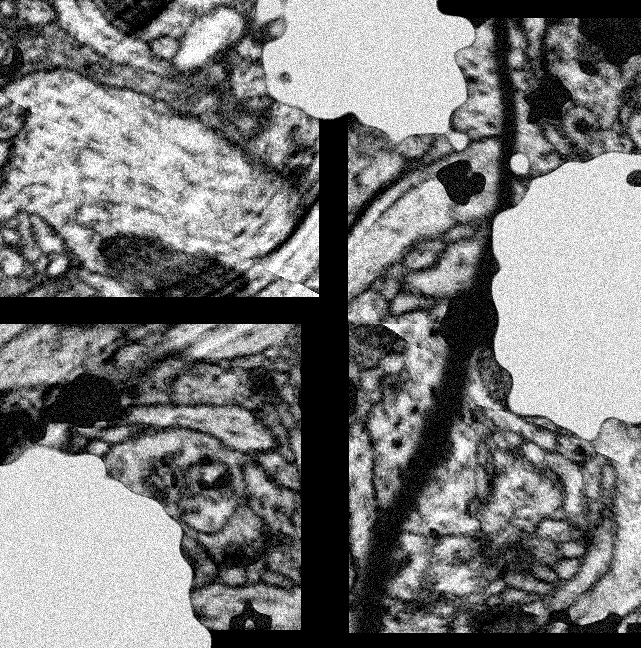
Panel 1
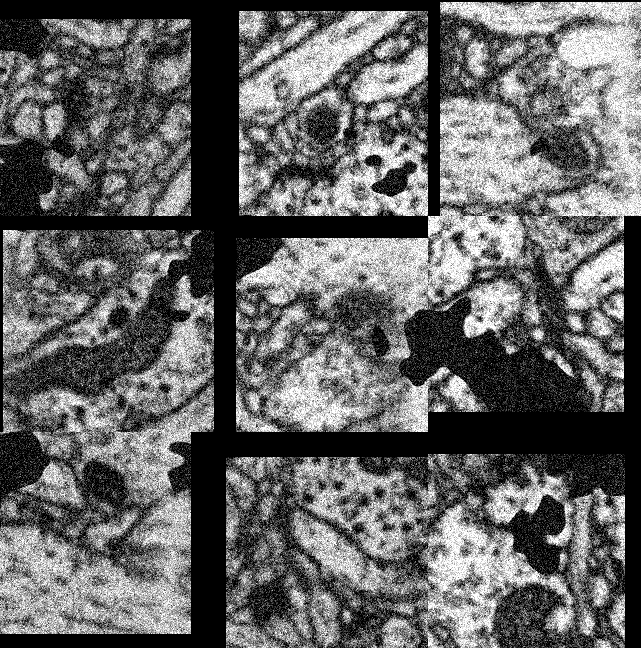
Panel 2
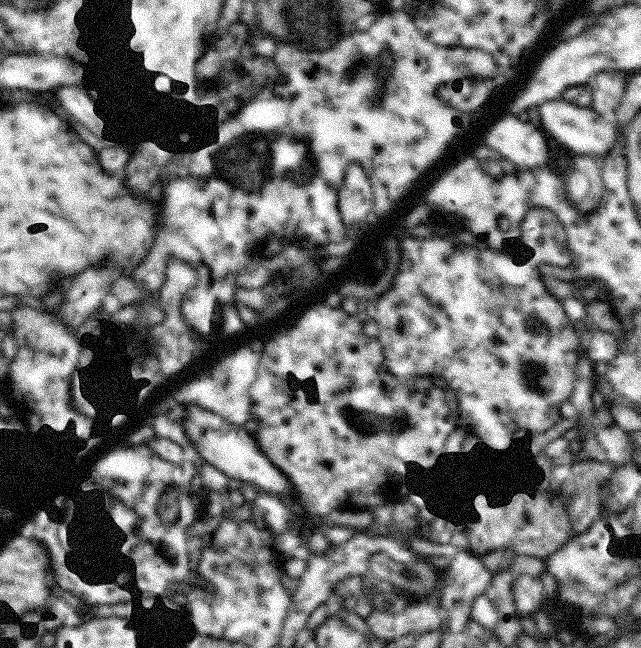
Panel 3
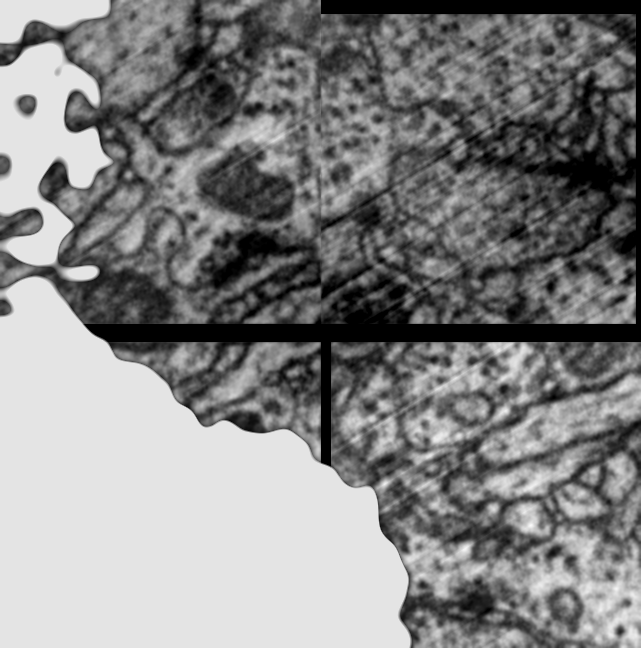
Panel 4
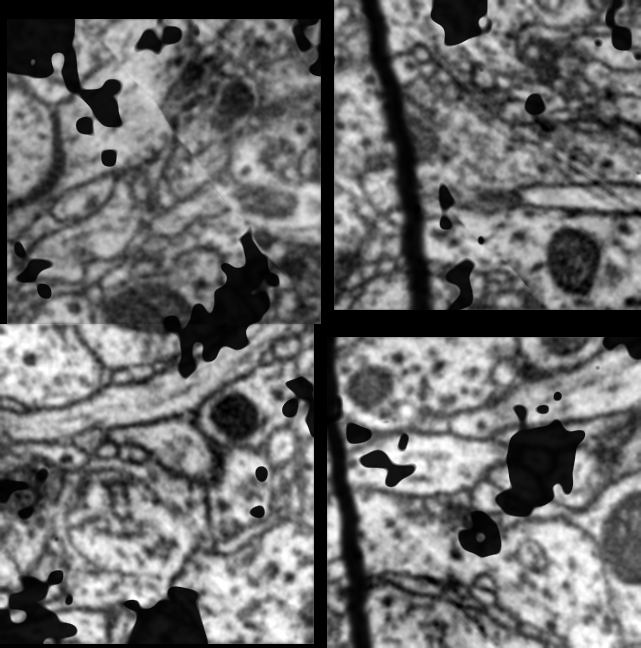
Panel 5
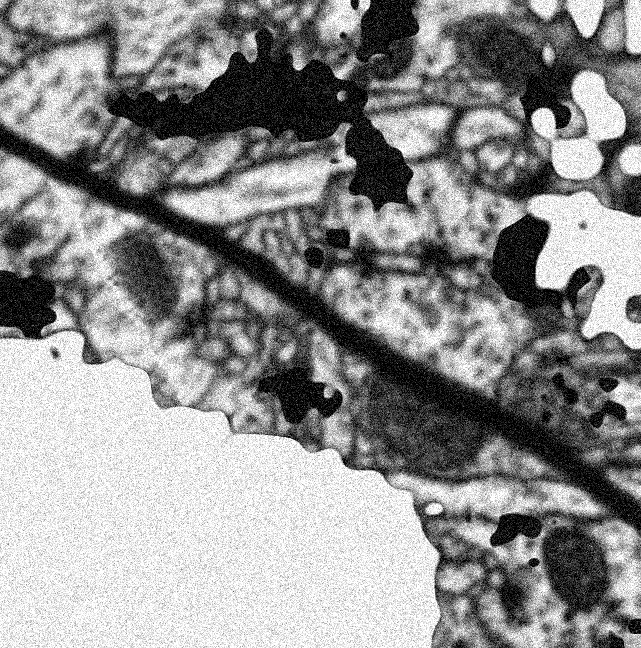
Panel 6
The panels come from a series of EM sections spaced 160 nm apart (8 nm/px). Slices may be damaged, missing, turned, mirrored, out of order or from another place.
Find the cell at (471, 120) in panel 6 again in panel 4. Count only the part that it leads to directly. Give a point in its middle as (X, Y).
(578, 504)

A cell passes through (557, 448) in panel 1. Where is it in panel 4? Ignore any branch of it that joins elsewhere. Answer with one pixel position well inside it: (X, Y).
(495, 52)

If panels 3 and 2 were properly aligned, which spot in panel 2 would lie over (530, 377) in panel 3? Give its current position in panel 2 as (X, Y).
(526, 634)

